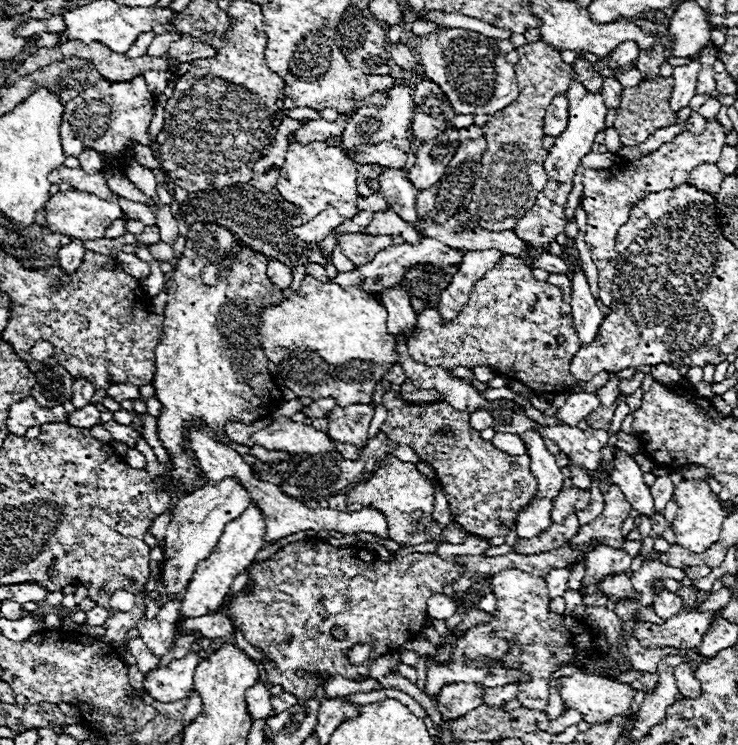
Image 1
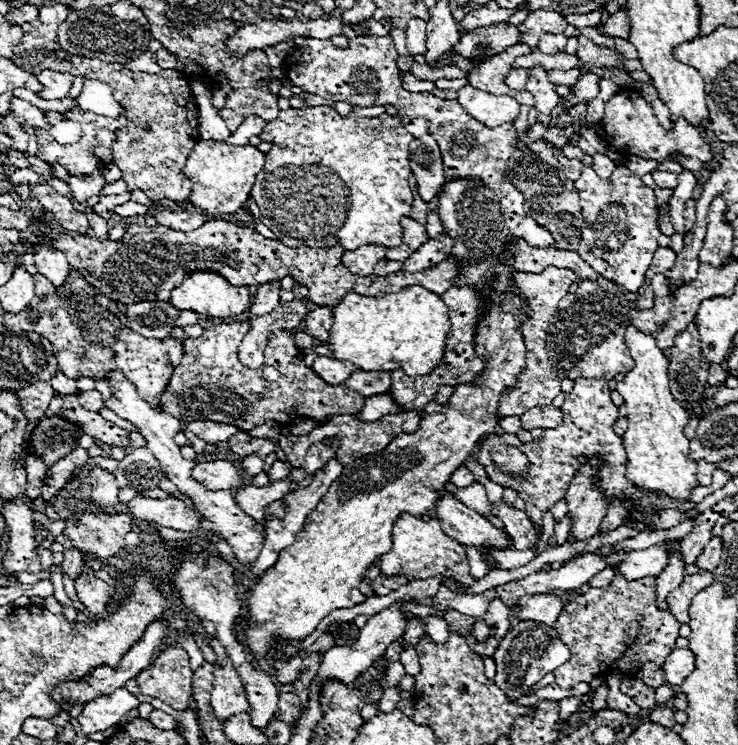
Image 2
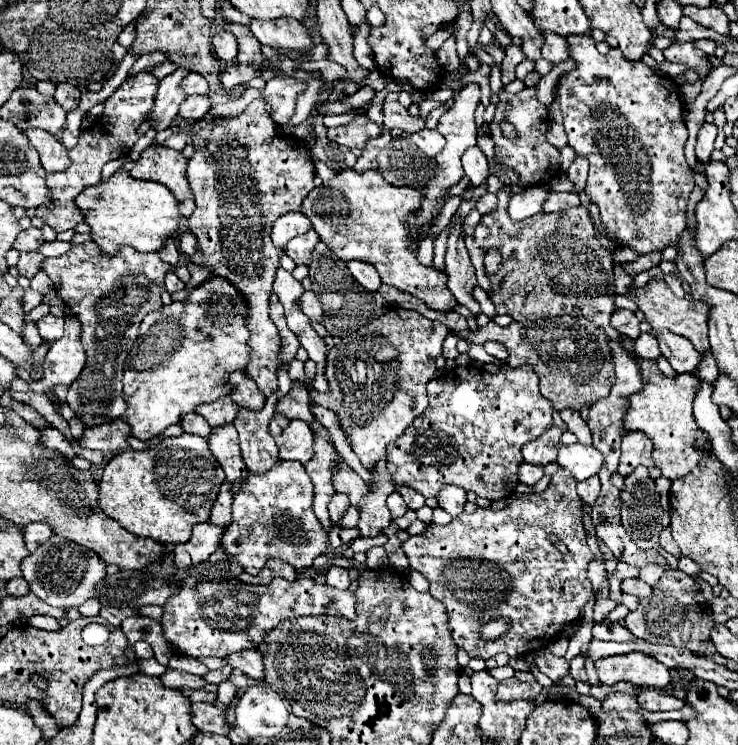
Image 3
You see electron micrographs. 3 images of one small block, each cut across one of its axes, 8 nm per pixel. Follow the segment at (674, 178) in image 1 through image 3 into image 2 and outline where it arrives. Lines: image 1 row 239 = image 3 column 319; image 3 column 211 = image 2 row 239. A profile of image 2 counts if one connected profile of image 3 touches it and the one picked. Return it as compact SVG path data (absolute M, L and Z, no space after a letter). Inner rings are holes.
M588 166L582 168L582 176L574 182L580 192L584 208L584 228L578 254L604 278L614 280L630 292L636 292L644 284L644 274L652 264L652 256L658 248L658 204L652 188L644 186L640 176L626 166L616 166L610 180L600 180Z

